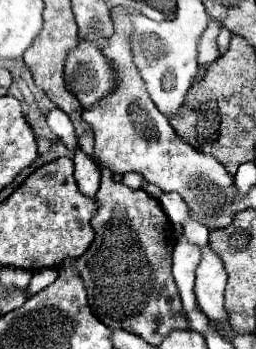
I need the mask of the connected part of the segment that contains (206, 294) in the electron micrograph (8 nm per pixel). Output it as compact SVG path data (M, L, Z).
M205 245L201 247L201 263L197 267L195 295L201 311L217 323L227 321L227 311L223 307L223 291L227 283L227 271L223 261L215 255L215 251Z

